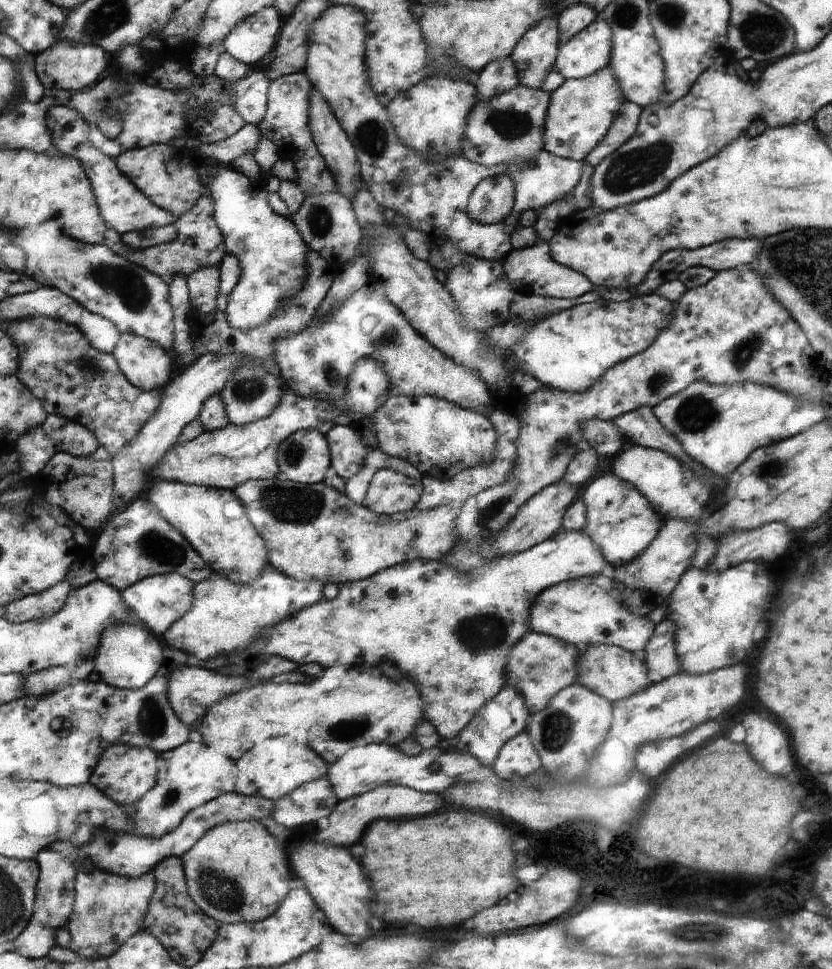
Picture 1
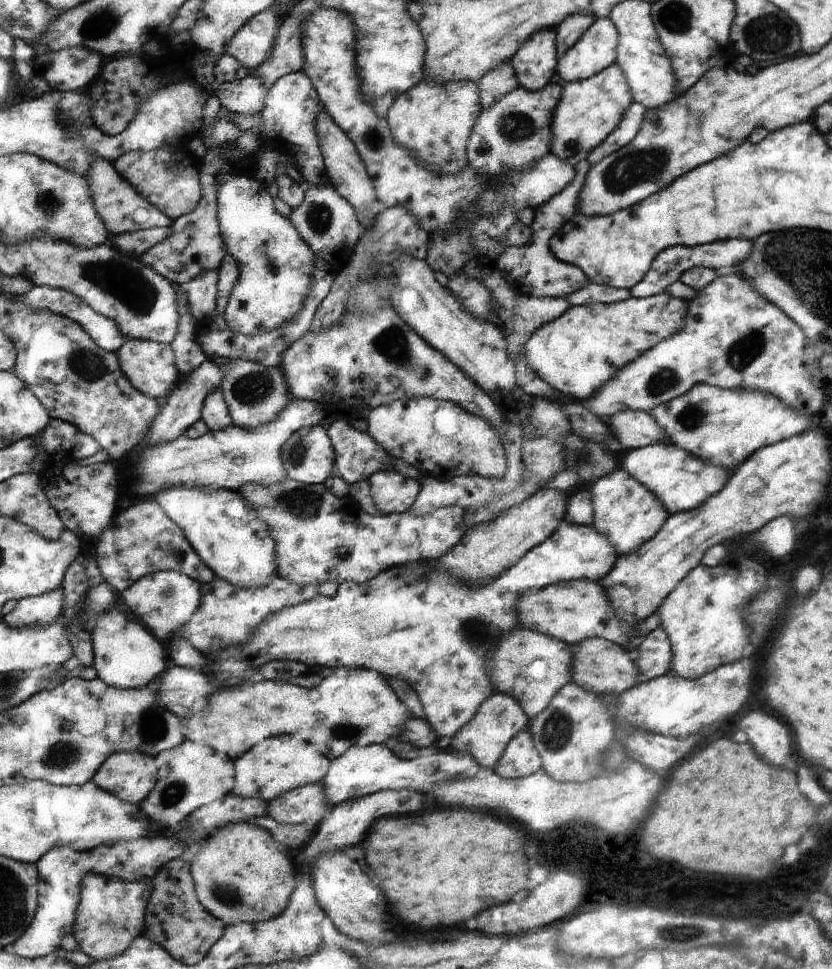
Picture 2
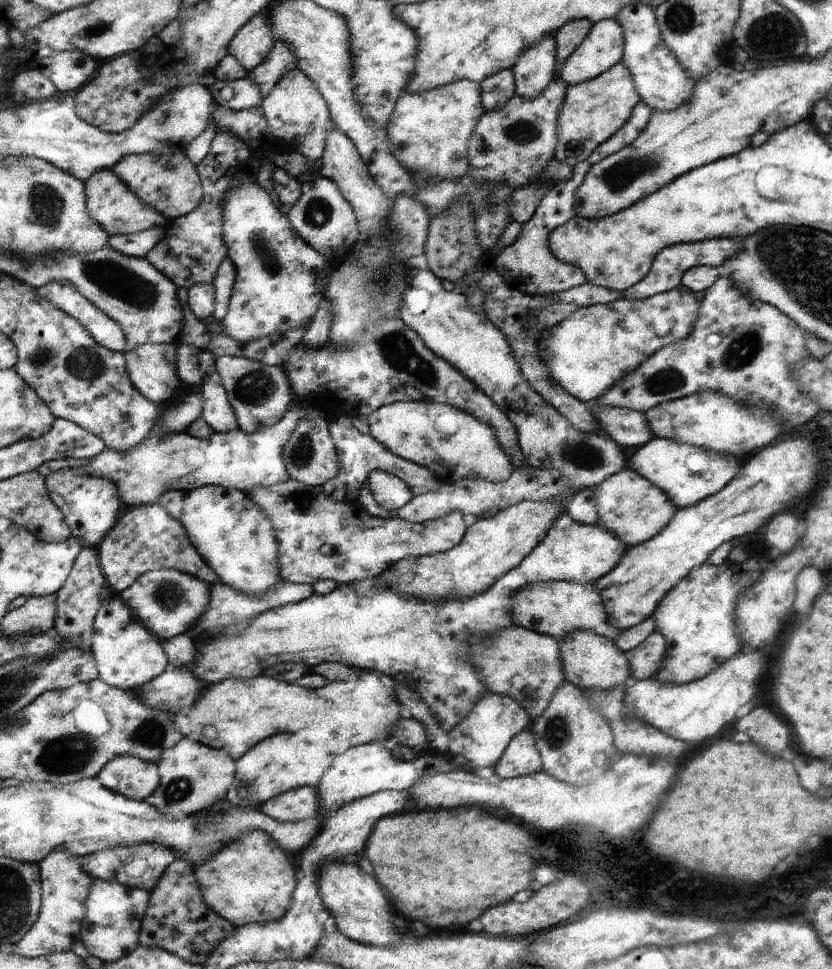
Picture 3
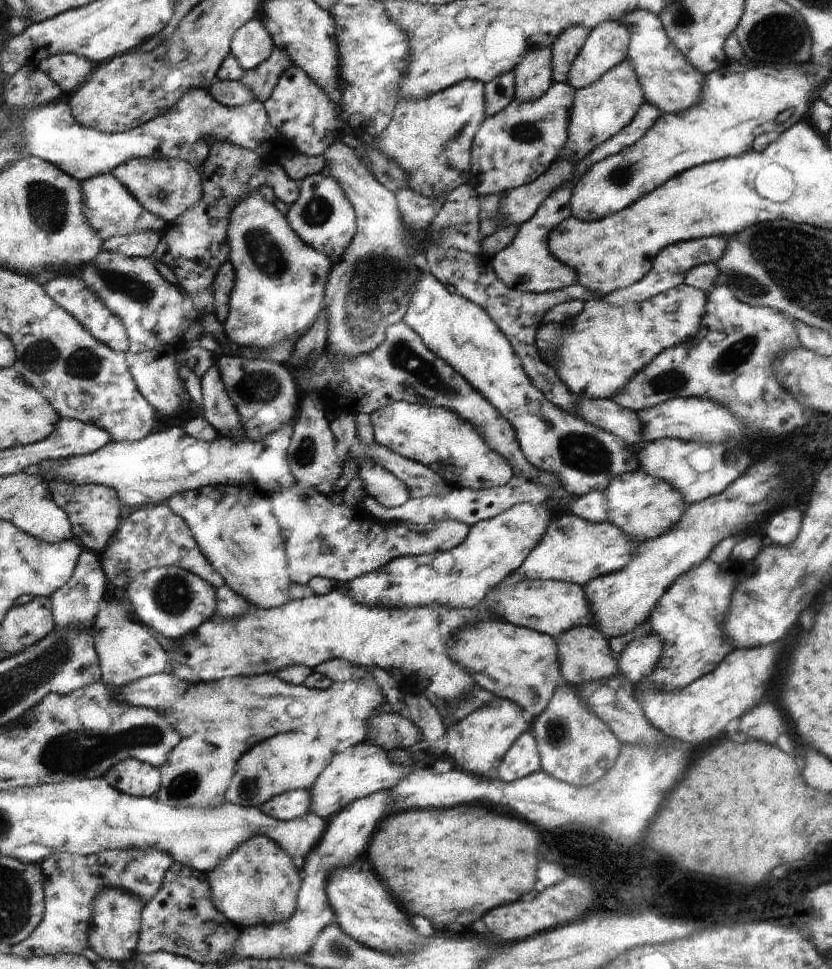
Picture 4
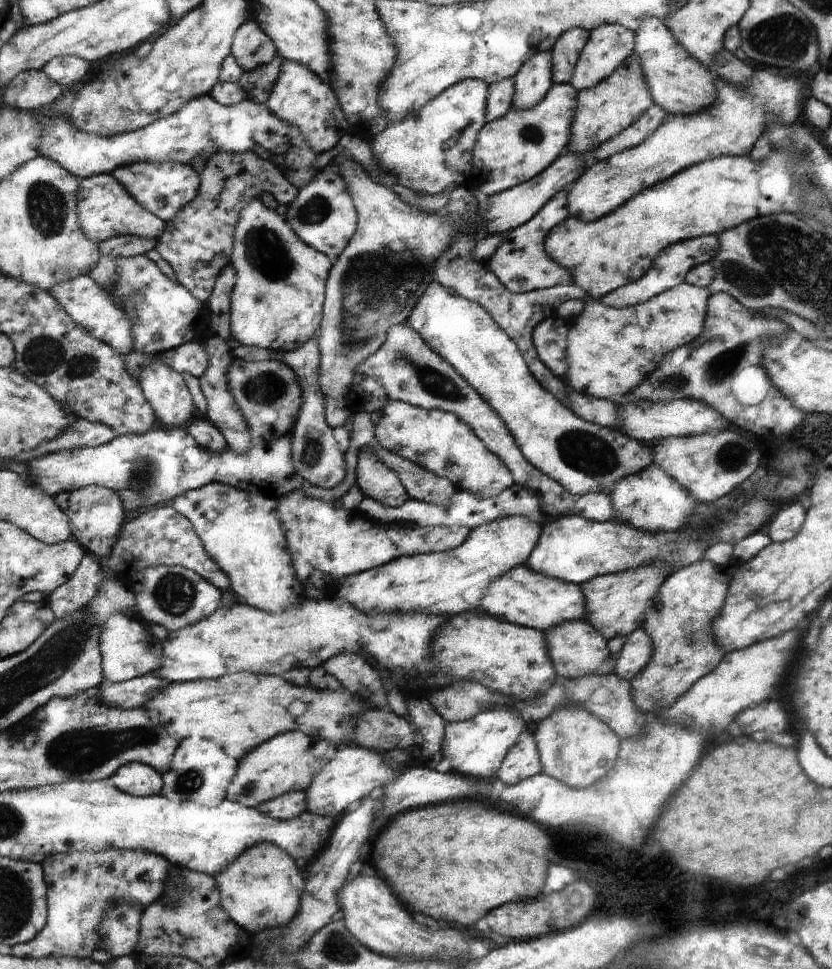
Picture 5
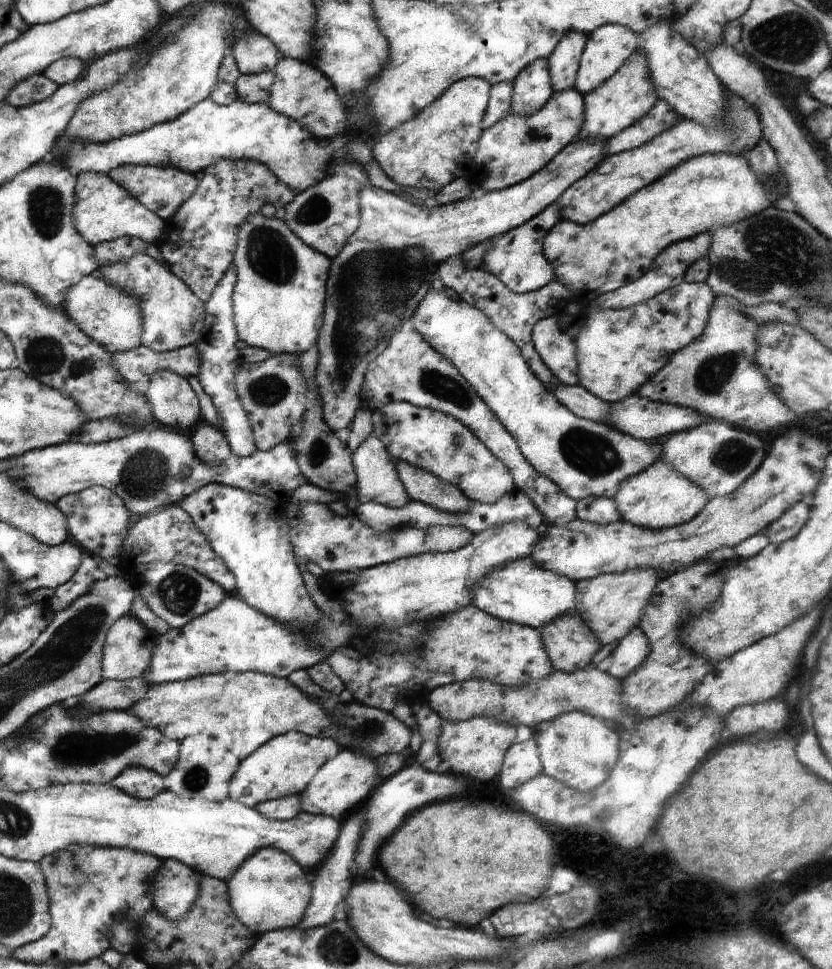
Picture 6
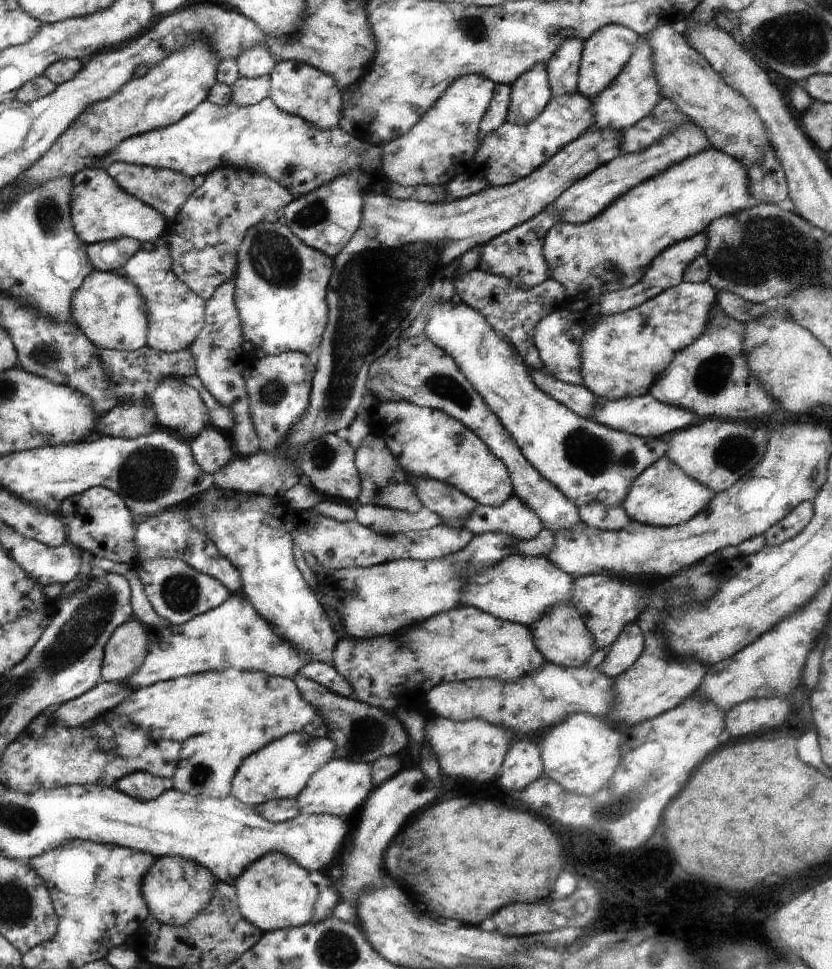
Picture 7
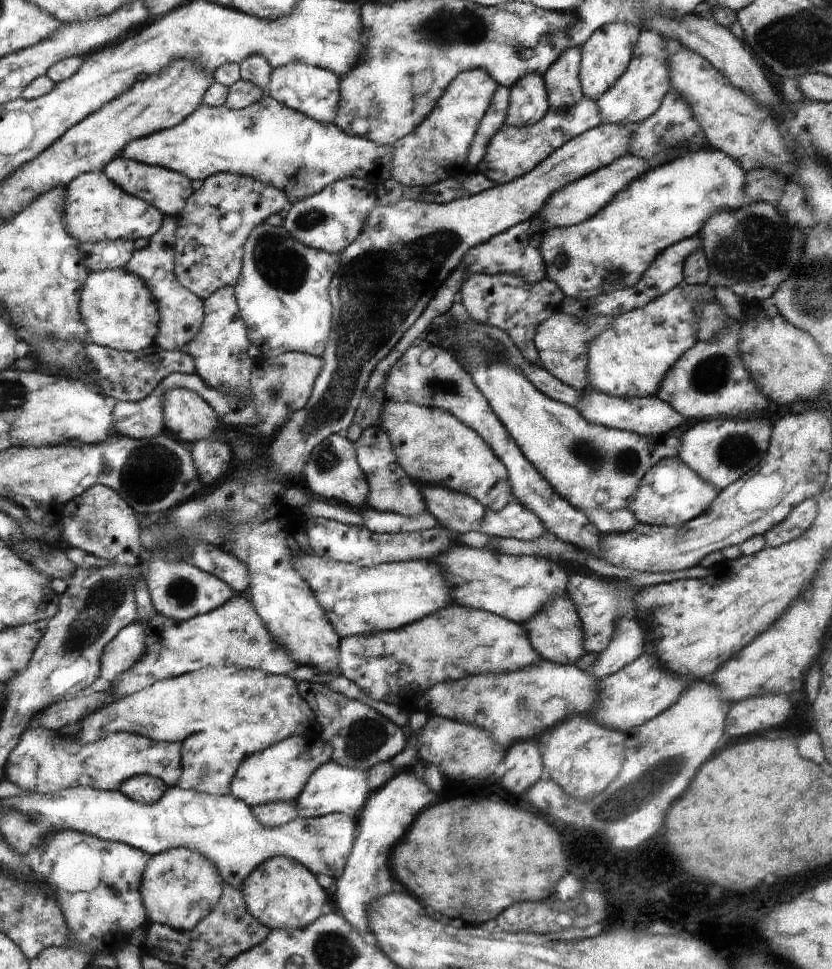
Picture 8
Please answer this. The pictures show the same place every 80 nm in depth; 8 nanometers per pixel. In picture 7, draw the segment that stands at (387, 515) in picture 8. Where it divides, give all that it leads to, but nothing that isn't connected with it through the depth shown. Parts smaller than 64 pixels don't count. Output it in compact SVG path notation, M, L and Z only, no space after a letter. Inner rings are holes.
M358 504L355 513L356 520L362 526L385 535L425 531L444 522L438 514L435 515L424 506L418 512L409 513L386 507Z

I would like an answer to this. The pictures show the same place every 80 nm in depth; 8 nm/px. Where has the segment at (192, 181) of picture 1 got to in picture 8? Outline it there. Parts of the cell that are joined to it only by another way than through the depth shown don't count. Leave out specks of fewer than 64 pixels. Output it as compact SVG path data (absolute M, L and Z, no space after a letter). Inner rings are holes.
M124 156L113 158L103 170L108 177L117 183L129 195L144 199L147 203L157 207L166 217L178 217L185 210L190 196L193 194L191 179L178 171L136 162Z

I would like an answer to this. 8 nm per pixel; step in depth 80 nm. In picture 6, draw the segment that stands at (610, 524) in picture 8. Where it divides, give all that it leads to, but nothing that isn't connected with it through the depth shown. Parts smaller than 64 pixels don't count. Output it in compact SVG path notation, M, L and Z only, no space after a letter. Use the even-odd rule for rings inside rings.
M592 496L578 500L577 518L595 524L611 524L621 521L621 512L613 498Z

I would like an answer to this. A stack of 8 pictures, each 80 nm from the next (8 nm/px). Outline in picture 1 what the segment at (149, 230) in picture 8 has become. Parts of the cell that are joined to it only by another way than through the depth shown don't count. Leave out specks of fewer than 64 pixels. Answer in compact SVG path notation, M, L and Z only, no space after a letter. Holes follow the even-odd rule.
M65 104L53 106L50 123L54 130L56 146L62 151L62 155L78 159L88 173L96 192L97 205L108 228L121 235L132 231L162 228L177 220L172 213L159 207L143 191L138 190L136 184L117 167L115 159L108 158L108 155L93 145L89 139L89 123L76 109Z

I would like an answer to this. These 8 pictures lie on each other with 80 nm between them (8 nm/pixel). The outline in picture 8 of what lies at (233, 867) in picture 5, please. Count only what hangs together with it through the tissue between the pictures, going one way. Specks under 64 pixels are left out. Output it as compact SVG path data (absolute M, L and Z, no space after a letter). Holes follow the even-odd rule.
M277 856L256 868L241 888L250 914L264 926L273 929L304 929L312 925L326 902L326 892L316 882L314 873L297 860Z

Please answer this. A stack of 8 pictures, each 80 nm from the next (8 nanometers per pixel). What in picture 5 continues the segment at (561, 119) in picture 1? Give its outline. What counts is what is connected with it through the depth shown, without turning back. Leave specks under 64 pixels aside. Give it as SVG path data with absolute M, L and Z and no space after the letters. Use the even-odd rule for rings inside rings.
M636 56L630 57L630 62L626 62L626 66L622 66L622 70L614 74L614 78L606 78L593 88L577 92L577 111L573 119L572 136L569 138L569 147L564 152L590 154L594 148L631 126L650 106L653 106L653 98L650 98L645 76Z

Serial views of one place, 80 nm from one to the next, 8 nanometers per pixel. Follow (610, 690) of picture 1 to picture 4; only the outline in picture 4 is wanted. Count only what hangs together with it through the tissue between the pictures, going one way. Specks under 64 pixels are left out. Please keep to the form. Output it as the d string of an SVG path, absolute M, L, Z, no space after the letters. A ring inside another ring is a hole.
M576 625L554 640L557 644L561 676L566 684L582 686L590 681L596 683L616 677L620 672L619 656L609 647L609 639L594 625Z

